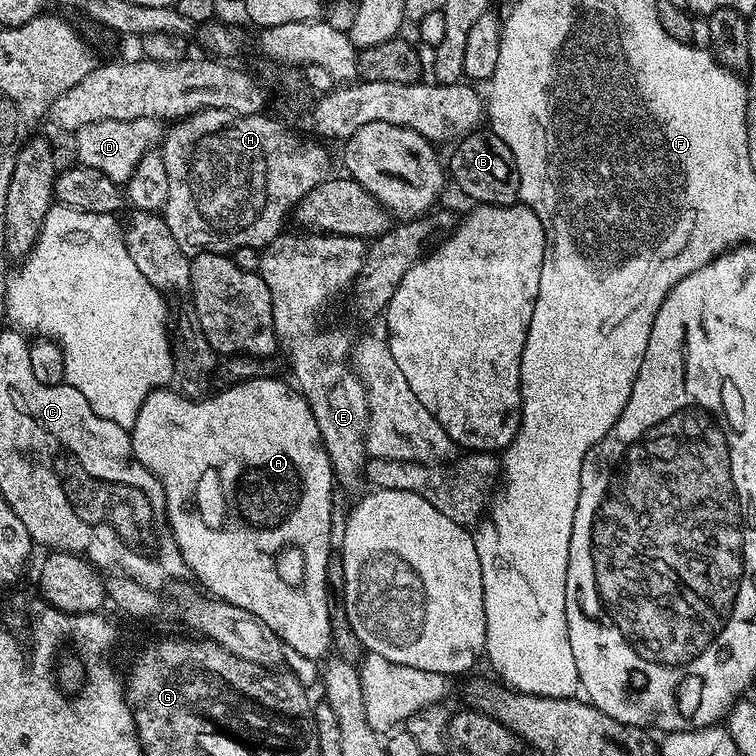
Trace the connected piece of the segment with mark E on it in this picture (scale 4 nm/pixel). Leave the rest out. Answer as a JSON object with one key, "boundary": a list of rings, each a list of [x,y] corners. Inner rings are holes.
{"boundary":[[[330,236],[328,244],[320,243],[320,248],[296,248],[296,252],[288,252],[288,256],[280,256],[280,244],[269,244],[260,253],[261,264],[259,274],[262,282],[266,282],[266,290],[270,290],[272,309],[274,310],[274,326],[276,339],[281,349],[288,351],[288,360],[292,363],[292,376],[295,387],[301,396],[308,401],[314,414],[314,422],[318,422],[320,436],[324,440],[326,454],[332,460],[332,474],[337,485],[352,492],[365,479],[364,466],[369,459],[364,445],[368,434],[368,391],[364,383],[356,375],[350,357],[354,347],[353,337],[339,332],[336,328],[320,328],[320,311],[331,300],[347,293],[356,277],[360,275],[366,258],[352,256],[352,236]]]}

